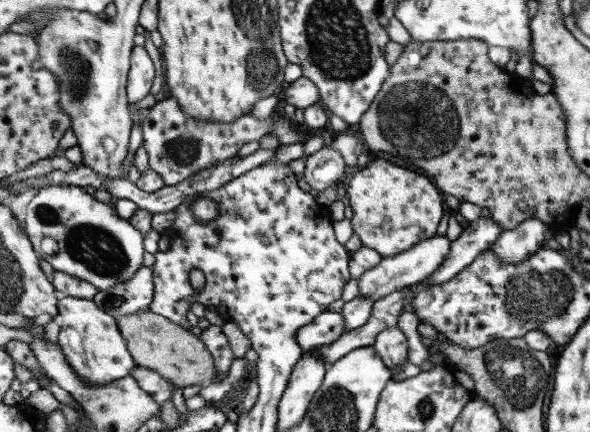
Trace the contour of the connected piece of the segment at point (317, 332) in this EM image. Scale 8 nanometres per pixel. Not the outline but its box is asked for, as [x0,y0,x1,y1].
[296,311,345,350]

